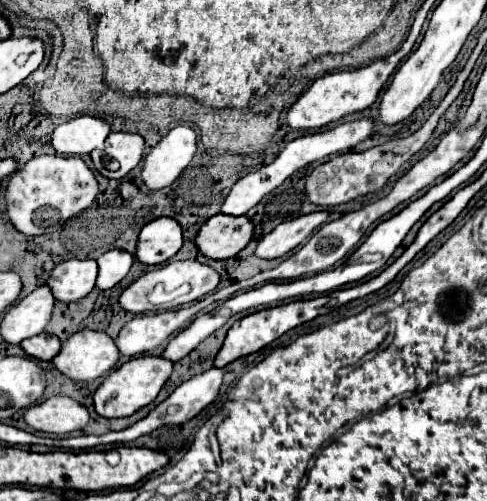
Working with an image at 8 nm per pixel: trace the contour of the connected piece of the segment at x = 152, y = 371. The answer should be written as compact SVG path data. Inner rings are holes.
M136 357L136 359L130 359L120 369L112 371L102 381L102 385L94 391L92 399L94 399L96 413L102 415L102 417L108 417L108 419L132 415L134 411L146 407L158 395L158 391L168 381L170 373L172 373L172 363L164 361L162 357ZM112 395L116 395L116 399Z

